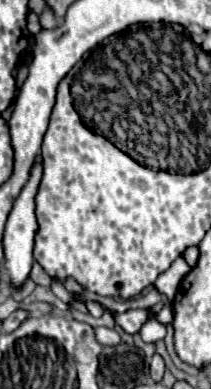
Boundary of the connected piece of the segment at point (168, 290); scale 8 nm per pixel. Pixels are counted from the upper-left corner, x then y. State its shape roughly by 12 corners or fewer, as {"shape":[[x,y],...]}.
{"shape":[[180,256],[166,272],[158,276],[154,286],[168,300],[174,300],[182,278],[190,272]]}

